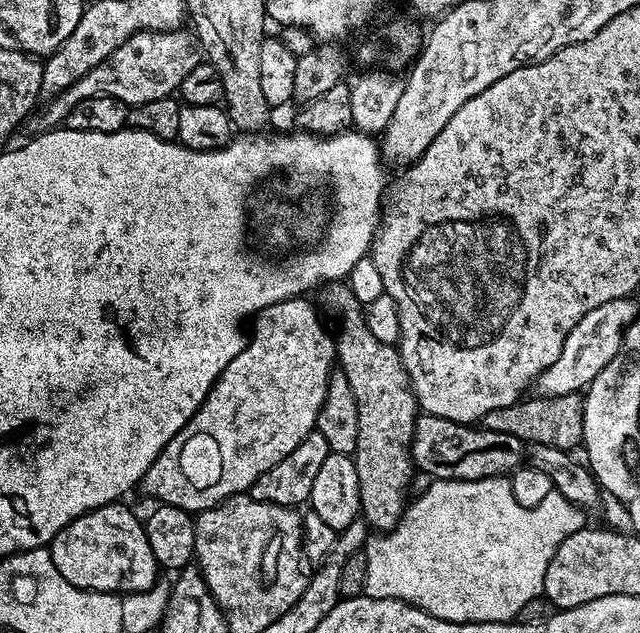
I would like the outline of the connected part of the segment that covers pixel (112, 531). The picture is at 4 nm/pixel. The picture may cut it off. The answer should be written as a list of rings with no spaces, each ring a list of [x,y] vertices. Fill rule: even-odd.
[[[123,501],[111,502],[97,510],[78,516],[50,544],[54,568],[70,584],[83,590],[123,596],[140,593],[158,581],[158,567],[154,552],[150,552],[150,540],[146,540],[143,521],[124,506]]]

